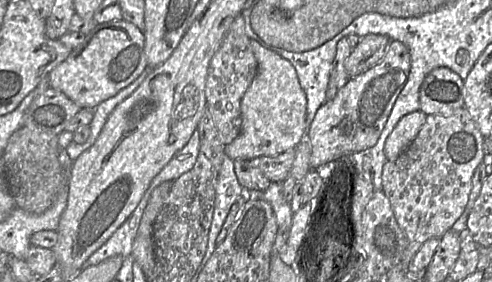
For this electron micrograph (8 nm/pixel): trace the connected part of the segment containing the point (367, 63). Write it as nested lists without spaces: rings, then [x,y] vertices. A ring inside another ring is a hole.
[[[368,34],[361,38],[345,61],[349,78],[357,77],[378,64],[385,56],[391,40],[387,36]]]

